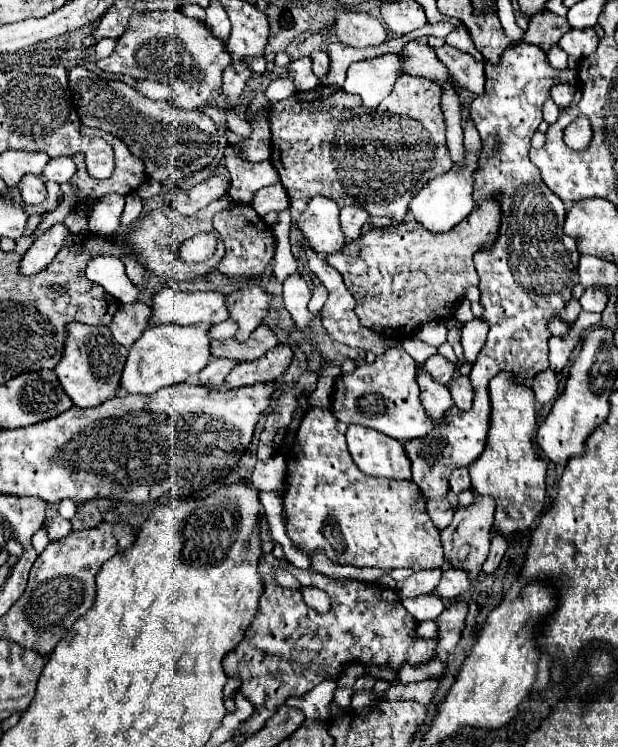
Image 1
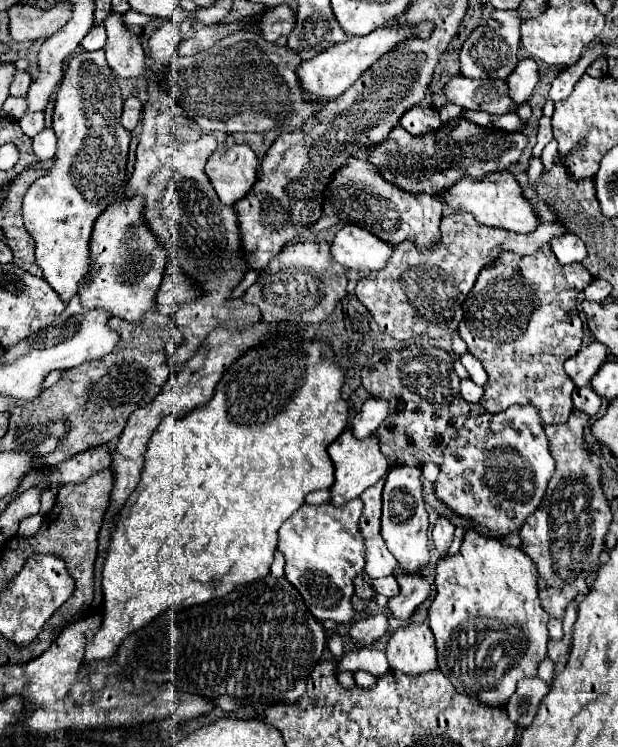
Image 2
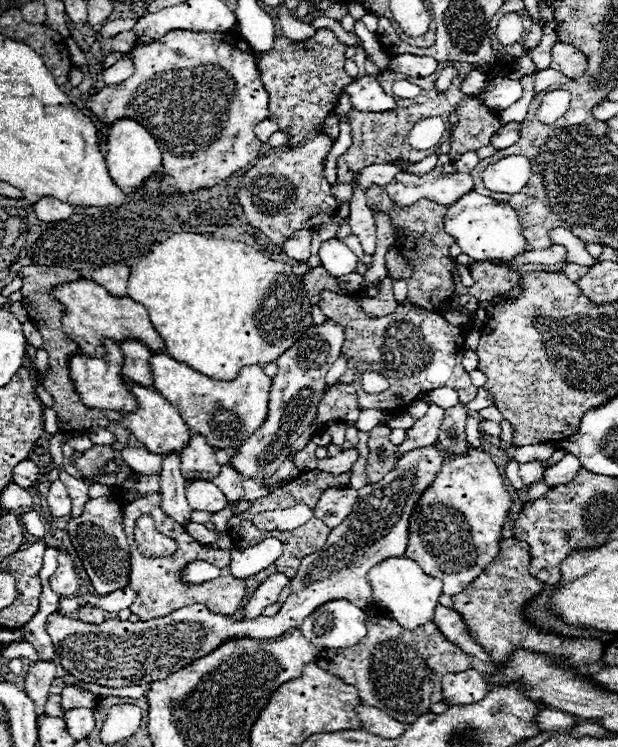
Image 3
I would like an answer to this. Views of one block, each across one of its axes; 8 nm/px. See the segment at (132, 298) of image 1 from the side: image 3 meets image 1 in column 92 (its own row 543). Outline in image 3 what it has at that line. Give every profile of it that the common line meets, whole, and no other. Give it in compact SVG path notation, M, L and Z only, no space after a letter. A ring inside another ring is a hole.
M266 538L256 546L232 550L230 572L234 578L248 578L262 572L282 556L282 542L276 538Z

